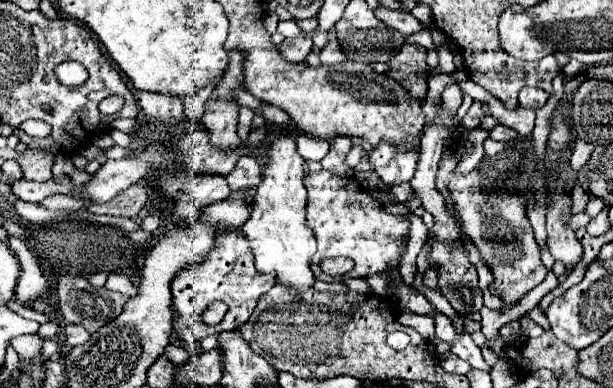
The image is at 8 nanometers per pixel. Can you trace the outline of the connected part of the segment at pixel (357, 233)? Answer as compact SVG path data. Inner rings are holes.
M330 171L308 173L304 177L304 185L308 189L308 205L306 219L314 229L318 239L318 251L312 257L312 271L320 281L332 283L334 279L354 279L354 277L370 277L374 273L384 271L398 263L402 253L400 237L408 235L410 223L400 215L386 213L374 197L370 197L362 185L350 177L336 177ZM326 257L348 257L354 261L354 269L340 277L330 277L320 269L320 261Z

